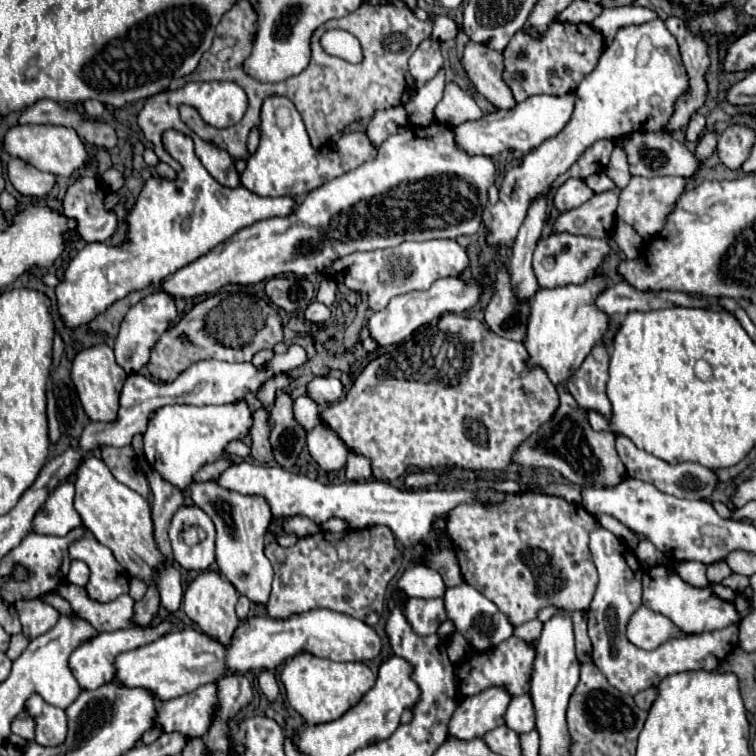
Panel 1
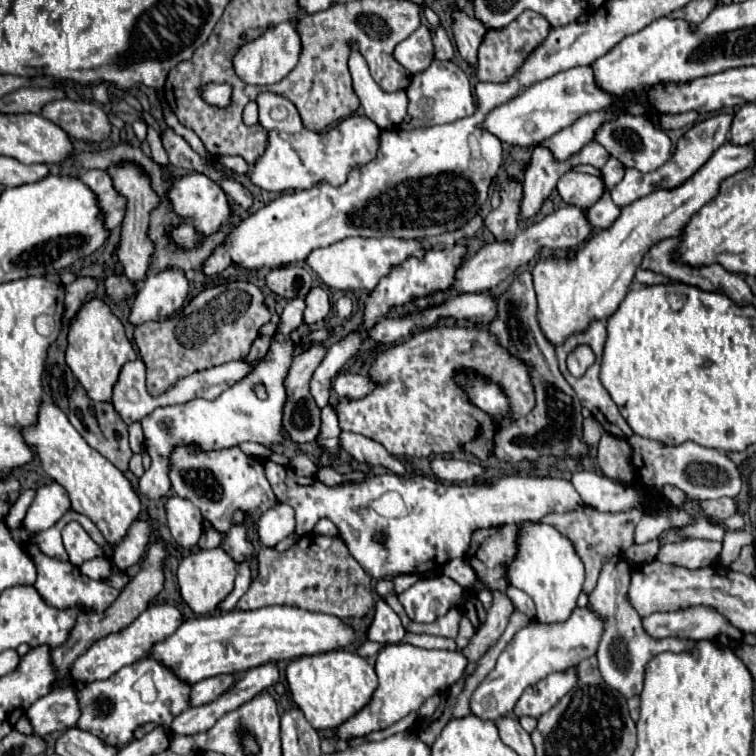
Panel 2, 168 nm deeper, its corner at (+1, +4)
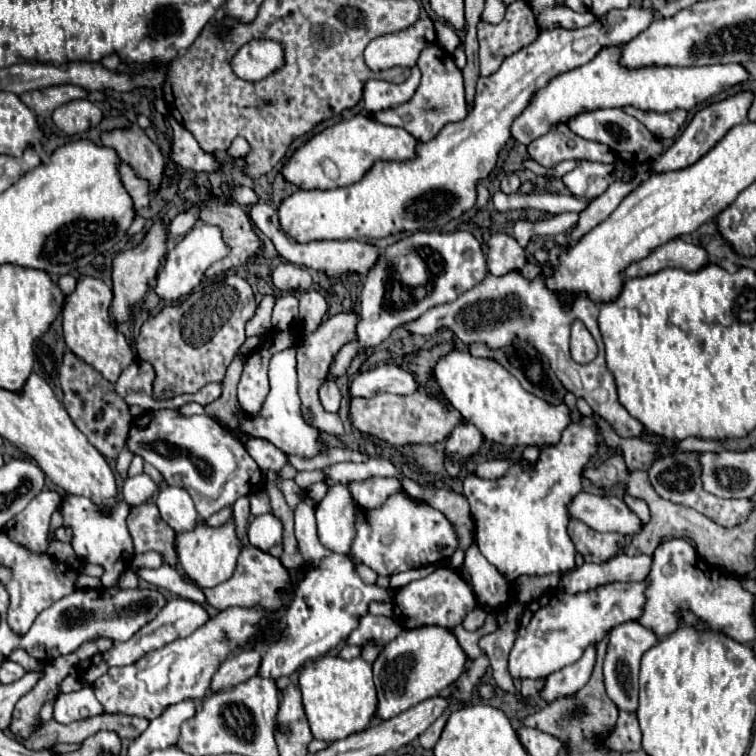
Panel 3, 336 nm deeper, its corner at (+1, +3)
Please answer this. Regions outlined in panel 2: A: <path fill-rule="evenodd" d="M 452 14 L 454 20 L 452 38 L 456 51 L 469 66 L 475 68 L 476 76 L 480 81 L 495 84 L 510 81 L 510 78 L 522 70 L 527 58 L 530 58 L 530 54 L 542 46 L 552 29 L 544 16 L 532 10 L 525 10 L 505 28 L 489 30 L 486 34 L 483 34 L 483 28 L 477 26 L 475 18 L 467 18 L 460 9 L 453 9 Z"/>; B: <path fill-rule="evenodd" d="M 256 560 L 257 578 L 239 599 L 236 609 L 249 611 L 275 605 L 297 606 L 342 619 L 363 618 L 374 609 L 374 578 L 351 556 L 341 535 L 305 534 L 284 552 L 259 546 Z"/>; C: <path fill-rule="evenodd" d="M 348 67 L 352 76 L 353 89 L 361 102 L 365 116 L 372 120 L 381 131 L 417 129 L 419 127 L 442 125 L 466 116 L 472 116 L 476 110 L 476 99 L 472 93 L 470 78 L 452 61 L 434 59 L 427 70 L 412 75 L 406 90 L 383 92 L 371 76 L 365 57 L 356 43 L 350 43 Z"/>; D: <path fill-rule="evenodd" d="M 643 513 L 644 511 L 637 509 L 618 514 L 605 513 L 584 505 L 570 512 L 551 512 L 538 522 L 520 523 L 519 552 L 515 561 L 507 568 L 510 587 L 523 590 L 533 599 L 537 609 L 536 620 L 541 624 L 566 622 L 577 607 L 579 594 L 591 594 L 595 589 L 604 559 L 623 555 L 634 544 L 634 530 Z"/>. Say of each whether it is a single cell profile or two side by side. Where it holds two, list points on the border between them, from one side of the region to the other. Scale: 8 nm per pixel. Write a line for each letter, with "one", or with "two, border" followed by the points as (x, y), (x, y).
A: two, border (485, 34), (482, 38), (482, 44), (477, 50), (477, 66), (475, 69)
B: one
C: two, border (406, 90), (407, 111), (402, 119), (401, 126)
D: two, border (538, 521), (552, 525), (572, 543), (585, 572), (582, 592)

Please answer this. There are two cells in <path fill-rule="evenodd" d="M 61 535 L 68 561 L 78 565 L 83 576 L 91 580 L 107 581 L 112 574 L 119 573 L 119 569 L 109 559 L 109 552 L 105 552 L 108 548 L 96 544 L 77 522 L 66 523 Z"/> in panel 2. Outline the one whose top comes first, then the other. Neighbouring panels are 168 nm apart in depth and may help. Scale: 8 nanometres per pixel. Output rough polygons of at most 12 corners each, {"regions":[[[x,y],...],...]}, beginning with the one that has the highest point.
{"regions":[[[77,522],[61,532],[68,561],[74,565],[105,558],[107,547],[96,544]],[[109,557],[93,558],[78,565],[91,580],[107,581],[119,573]]]}

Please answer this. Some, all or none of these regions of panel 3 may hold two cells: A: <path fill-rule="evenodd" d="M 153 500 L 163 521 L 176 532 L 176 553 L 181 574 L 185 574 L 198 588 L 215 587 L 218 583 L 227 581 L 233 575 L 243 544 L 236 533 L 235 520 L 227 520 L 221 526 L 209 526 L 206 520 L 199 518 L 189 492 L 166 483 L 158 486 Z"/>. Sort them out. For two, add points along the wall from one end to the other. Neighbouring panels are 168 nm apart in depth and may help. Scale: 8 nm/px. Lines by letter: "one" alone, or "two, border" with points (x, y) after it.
A: two, border (198, 517), (190, 529), (176, 534)

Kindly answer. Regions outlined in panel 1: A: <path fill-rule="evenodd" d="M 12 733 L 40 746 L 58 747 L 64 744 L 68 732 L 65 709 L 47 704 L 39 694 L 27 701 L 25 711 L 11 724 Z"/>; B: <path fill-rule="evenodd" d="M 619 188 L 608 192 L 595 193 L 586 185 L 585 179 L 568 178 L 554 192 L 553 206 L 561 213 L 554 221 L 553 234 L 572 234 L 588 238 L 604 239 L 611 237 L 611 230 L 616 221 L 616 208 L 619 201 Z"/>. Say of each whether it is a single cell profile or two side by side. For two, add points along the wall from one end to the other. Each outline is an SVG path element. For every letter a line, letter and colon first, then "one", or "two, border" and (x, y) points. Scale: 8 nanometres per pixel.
A: two, border (25, 711), (35, 721), (36, 727), (33, 740)
B: two, border (594, 192), (581, 205), (561, 213)

